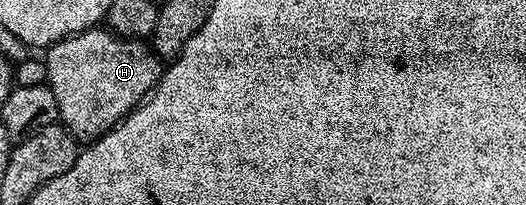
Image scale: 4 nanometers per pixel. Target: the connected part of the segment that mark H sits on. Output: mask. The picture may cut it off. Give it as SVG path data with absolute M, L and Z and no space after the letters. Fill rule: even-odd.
M108 28L84 30L64 38L47 47L45 54L46 84L58 100L59 121L78 140L101 138L147 99L162 73L161 59L143 41L122 38Z

